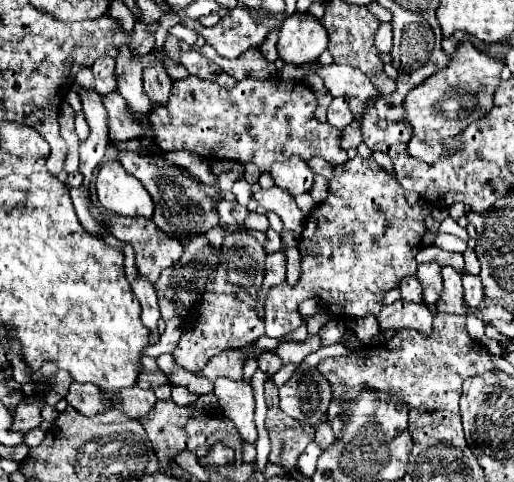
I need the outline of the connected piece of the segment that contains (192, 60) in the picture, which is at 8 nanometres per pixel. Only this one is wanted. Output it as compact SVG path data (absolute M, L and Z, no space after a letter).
M183 51L181 53L181 65L185 65L185 69L189 71L189 75L195 75L199 79L209 79L219 83L221 87L233 87L237 81L233 77L229 77L225 71L221 71L217 65L209 63L207 57L203 57L199 51Z

